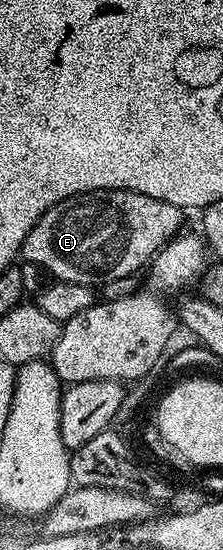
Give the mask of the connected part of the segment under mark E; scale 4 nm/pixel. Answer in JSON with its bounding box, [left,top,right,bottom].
[21,190,184,288]

